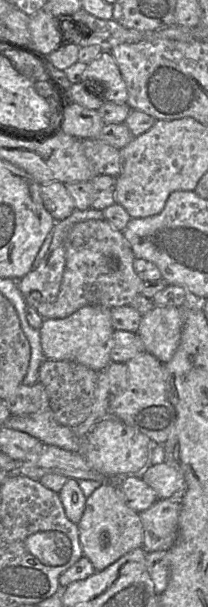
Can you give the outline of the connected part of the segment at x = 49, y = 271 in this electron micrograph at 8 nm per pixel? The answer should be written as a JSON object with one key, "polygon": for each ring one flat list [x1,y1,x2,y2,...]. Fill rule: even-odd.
{"polygon":[[75,209,67,218,56,221,52,229,52,242,42,261,37,268,31,269,17,280,18,288,25,297,33,291,38,291,44,302,51,303,56,300,66,264,64,246,66,236,73,225,90,219,105,219,103,210]]}

